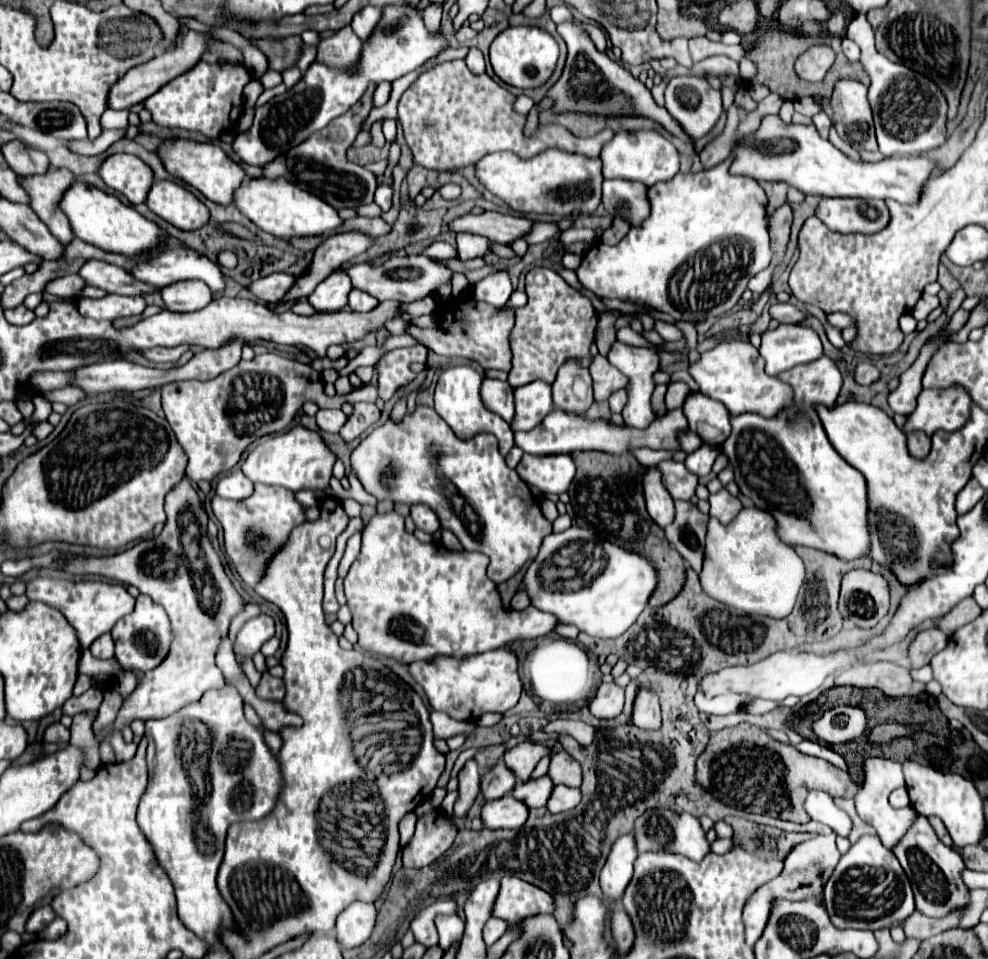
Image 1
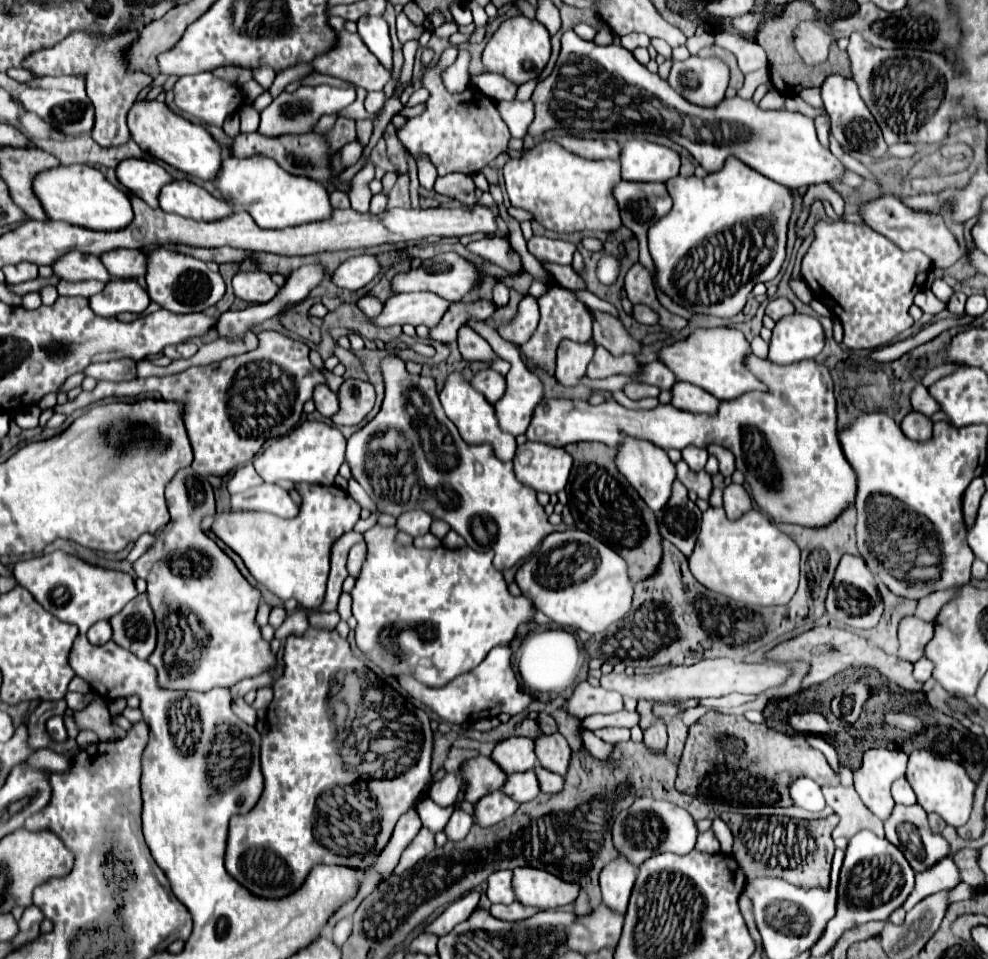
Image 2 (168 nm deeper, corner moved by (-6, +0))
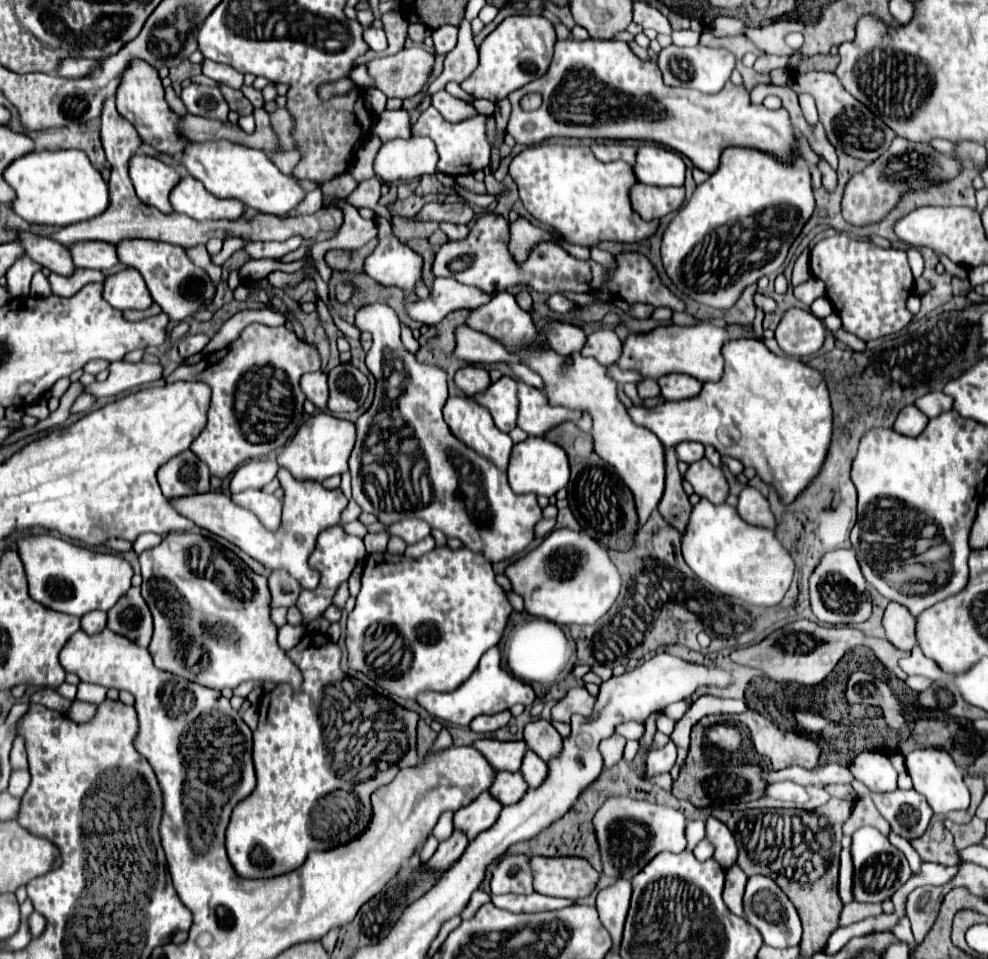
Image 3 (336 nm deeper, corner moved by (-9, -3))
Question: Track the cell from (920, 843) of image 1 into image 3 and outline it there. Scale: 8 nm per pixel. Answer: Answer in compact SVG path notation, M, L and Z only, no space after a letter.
M896 789L892 793L872 795L872 799L876 803L876 809L890 823L896 835L908 841L924 835L932 817L932 809L920 793L916 793L914 789Z

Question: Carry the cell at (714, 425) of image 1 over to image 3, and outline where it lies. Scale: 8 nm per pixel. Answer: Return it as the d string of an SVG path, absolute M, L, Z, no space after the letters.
M672 373L668 377L660 377L658 385L662 389L662 397L666 401L682 401L682 399L692 399L698 397L702 391L700 381L694 377L684 377L678 373Z

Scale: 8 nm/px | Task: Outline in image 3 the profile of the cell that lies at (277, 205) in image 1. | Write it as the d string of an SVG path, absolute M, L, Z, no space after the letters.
M218 141L216 145L200 145L190 143L182 153L180 163L188 169L188 173L202 181L202 185L220 199L238 199L246 207L252 207L260 213L270 215L286 215L294 211L306 197L304 189L292 175L284 175L264 151L250 149L244 145Z

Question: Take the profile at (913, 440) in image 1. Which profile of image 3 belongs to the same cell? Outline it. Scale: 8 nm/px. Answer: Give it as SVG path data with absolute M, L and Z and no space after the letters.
M908 405L908 409L900 411L900 417L894 423L894 431L906 437L918 437L928 425L928 417L916 409L916 405Z

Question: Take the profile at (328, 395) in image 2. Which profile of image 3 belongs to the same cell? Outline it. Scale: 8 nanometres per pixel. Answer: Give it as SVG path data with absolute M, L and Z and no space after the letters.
M316 371L316 373L306 373L300 379L300 387L304 391L304 395L318 407L318 409L326 409L328 407L328 375L324 371Z

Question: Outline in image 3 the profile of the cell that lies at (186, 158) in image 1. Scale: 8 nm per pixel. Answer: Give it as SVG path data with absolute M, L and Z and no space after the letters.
M132 61L132 69L124 73L124 81L116 91L116 107L118 107L118 113L134 125L142 143L170 157L178 157L184 153L188 139L180 133L180 117L170 109L170 105L164 99L164 87L160 83L158 71L148 69L144 61Z

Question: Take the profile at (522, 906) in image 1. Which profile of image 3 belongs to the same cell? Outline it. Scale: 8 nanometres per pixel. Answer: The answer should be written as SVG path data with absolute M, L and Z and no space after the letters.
M532 857L530 861L534 891L548 897L564 899L582 899L588 897L598 881L598 873L580 859L550 859L550 857Z

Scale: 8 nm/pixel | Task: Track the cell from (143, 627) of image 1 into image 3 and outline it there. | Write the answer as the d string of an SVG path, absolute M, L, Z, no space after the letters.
M130 589L108 611L108 629L134 641L140 647L148 647L152 639L152 615L146 601L140 595L140 589Z

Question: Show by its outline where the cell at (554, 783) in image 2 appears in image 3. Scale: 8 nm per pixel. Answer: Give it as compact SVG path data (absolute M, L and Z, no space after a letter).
M530 749L524 755L524 767L520 771L532 789L538 789L548 777L548 765L540 761L540 757L536 757L536 753L532 753Z

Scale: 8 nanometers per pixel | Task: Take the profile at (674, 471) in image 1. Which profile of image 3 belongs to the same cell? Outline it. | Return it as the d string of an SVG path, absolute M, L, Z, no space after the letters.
M706 459L692 463L684 475L684 479L694 487L694 493L708 499L714 505L720 505L728 497L728 483L724 479L722 469L712 467Z

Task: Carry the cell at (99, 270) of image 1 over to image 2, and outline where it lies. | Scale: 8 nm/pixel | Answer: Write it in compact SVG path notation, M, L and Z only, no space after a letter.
M81 252L65 254L65 256L57 258L57 262L53 262L51 268L57 276L61 276L63 280L69 280L69 282L79 282L79 280L109 282L111 280L105 266L93 254L81 254Z

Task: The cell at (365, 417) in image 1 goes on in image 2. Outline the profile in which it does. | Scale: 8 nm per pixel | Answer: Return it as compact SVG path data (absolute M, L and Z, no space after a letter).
M345 378L339 386L339 410L333 414L333 422L337 426L355 426L359 424L375 404L375 390L369 382L359 378Z

